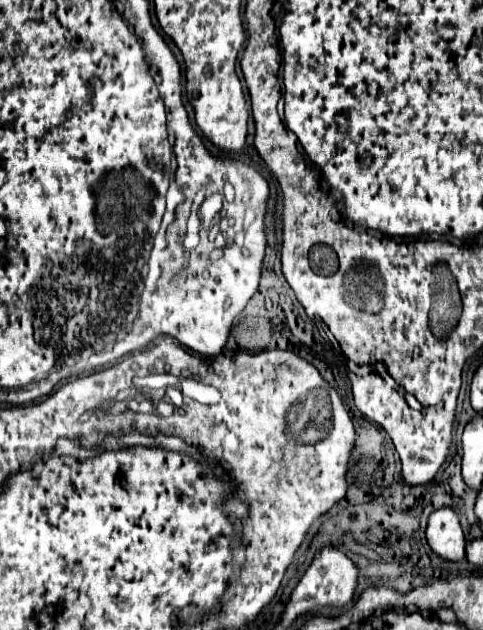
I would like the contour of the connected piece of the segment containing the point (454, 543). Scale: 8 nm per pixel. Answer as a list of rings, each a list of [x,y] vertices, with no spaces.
[[[441,506],[429,516],[427,522],[427,542],[429,546],[447,560],[465,558],[465,536],[459,524],[459,516],[451,506]]]

